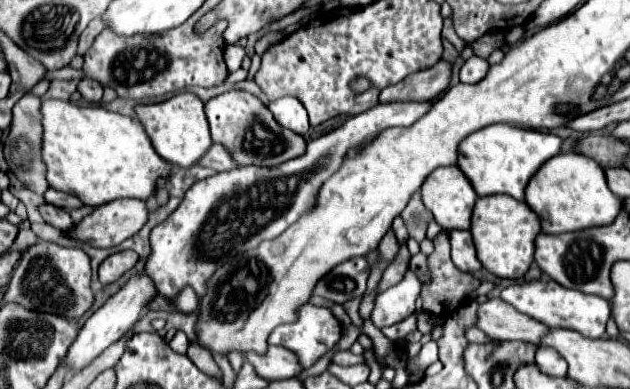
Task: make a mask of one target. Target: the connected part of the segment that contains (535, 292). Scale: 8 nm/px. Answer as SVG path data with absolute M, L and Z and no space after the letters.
M534 279L534 281L526 281L526 283L516 283L516 285L506 287L500 297L506 303L510 303L516 311L530 315L530 317L546 323L548 327L572 329L572 331L578 331L580 335L592 337L592 339L598 339L604 335L606 321L610 315L610 303L606 299L562 287L556 281L540 281L540 279L536 281Z

